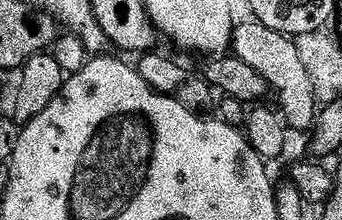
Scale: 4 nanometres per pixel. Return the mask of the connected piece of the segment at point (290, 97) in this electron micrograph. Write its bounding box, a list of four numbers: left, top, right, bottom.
[231,21,318,132]

